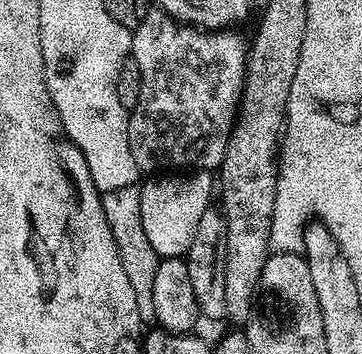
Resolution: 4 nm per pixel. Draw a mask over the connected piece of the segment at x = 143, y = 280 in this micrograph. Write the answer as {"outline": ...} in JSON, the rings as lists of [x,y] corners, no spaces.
{"outline":[[[126,185],[124,188],[114,188],[111,192],[101,194],[102,212],[105,213],[106,224],[113,233],[114,244],[118,247],[118,258],[126,276],[133,285],[135,300],[138,305],[138,316],[142,324],[155,321],[153,302],[153,280],[158,270],[160,256],[150,247],[150,240],[142,227],[141,192],[139,185]]]}

